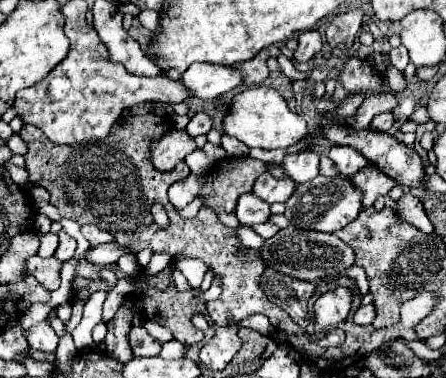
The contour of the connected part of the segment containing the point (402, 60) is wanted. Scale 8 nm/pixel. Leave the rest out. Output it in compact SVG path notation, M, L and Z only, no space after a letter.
M398 46L398 48L392 48L392 50L390 50L390 64L392 64L394 68L398 68L400 72L404 72L404 68L408 66L408 62L410 62L410 58L408 58L404 46Z

